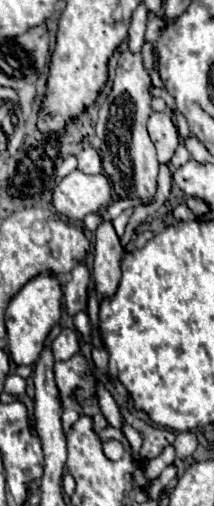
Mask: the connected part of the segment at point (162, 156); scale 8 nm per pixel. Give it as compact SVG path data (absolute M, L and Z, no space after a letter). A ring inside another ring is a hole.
M152 112L150 120L148 120L148 134L158 150L158 160L162 164L168 164L180 144L178 130L172 122L172 114L170 112Z

